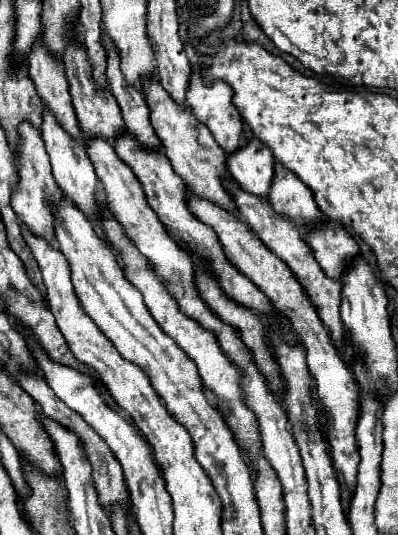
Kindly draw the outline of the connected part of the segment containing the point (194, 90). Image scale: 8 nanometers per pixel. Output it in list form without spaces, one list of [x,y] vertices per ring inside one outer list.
[[[206,57],[200,59],[200,63],[194,67],[192,71],[192,77],[190,77],[190,87],[188,87],[188,93],[186,93],[186,101],[188,105],[192,107],[192,113],[198,117],[200,123],[204,123],[210,133],[214,135],[216,143],[230,155],[234,153],[236,149],[242,147],[242,117],[238,113],[238,109],[234,107],[232,103],[232,87],[228,83],[222,83],[222,81],[214,81],[214,85],[206,87],[202,85],[202,79],[200,79],[200,67],[206,63]]]

